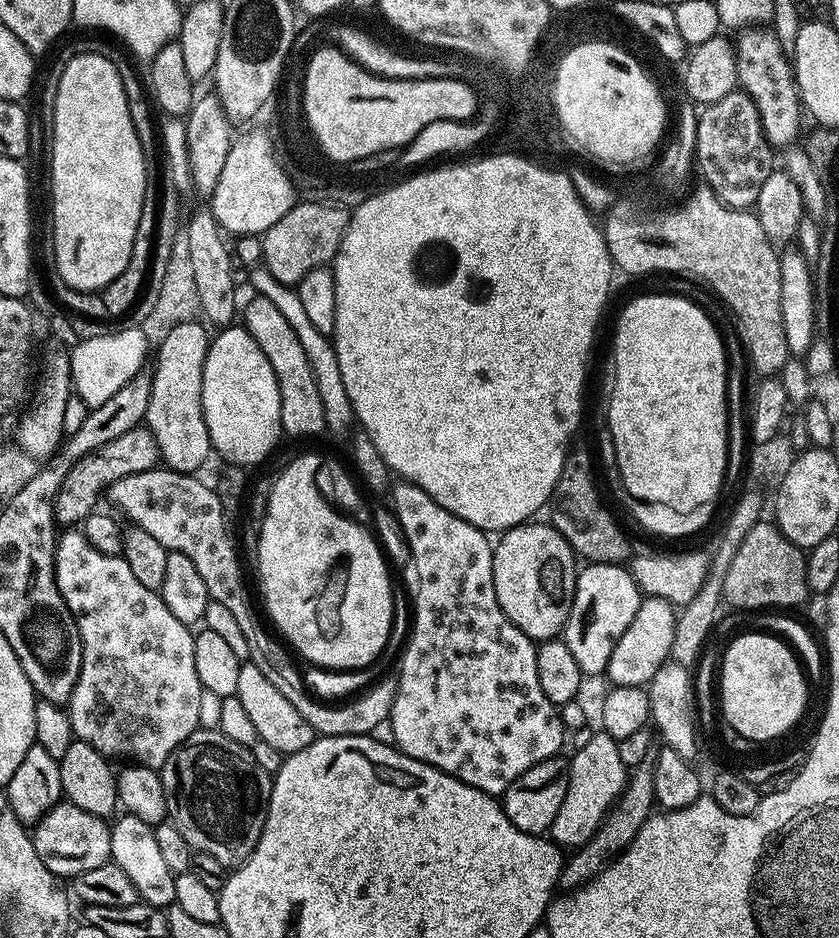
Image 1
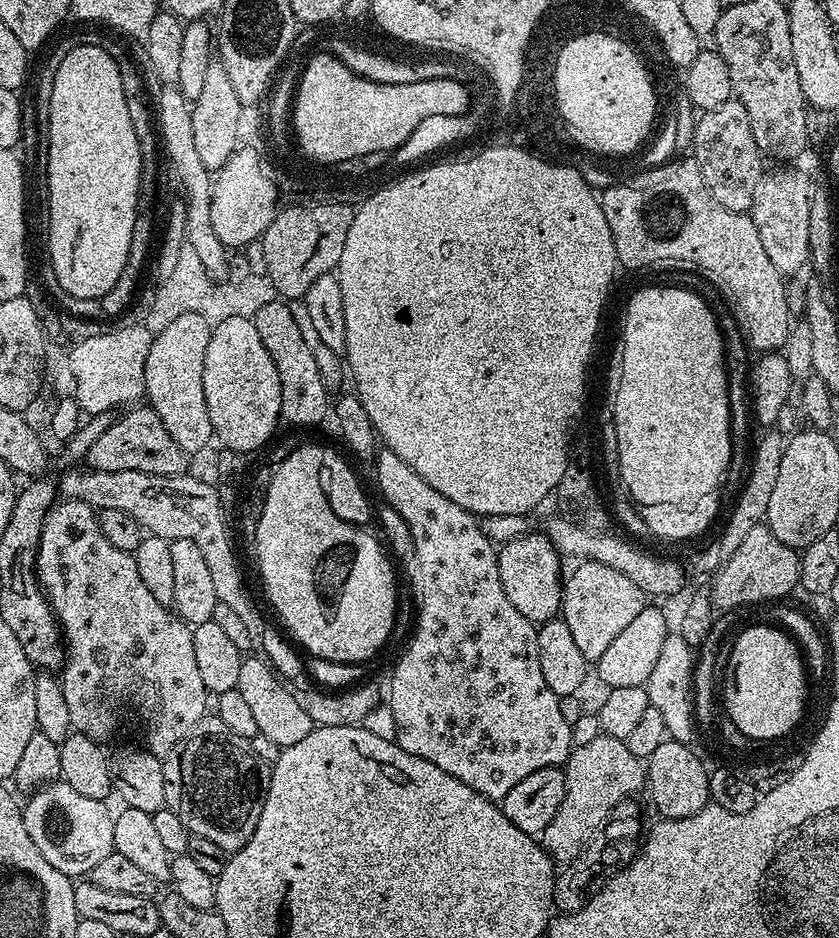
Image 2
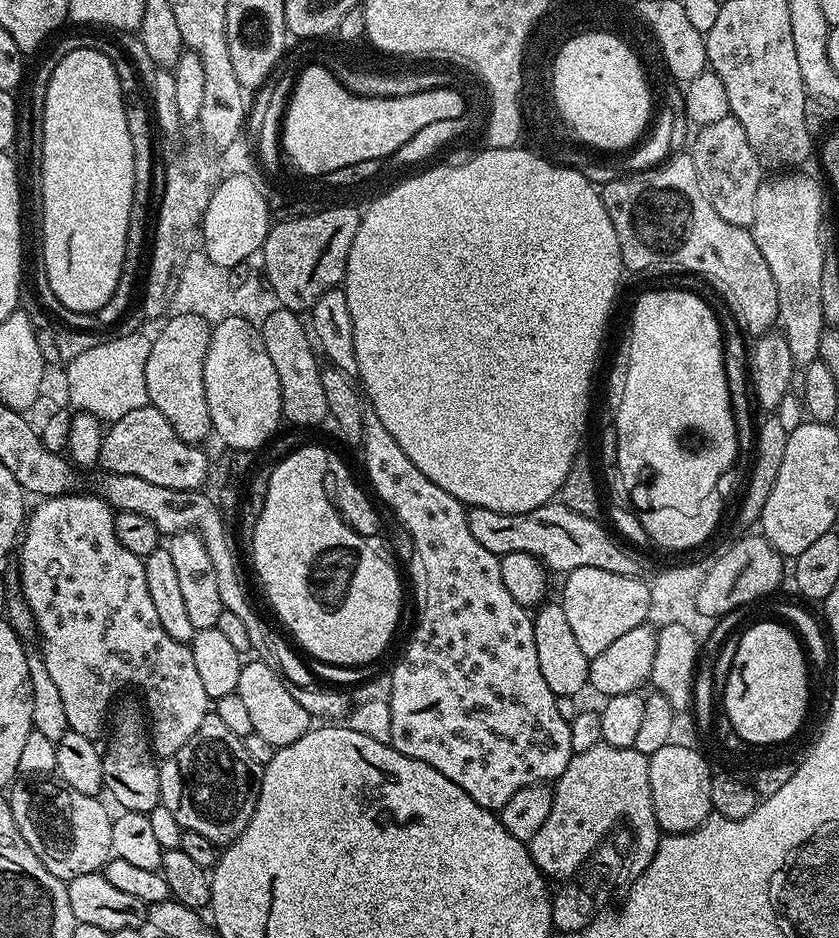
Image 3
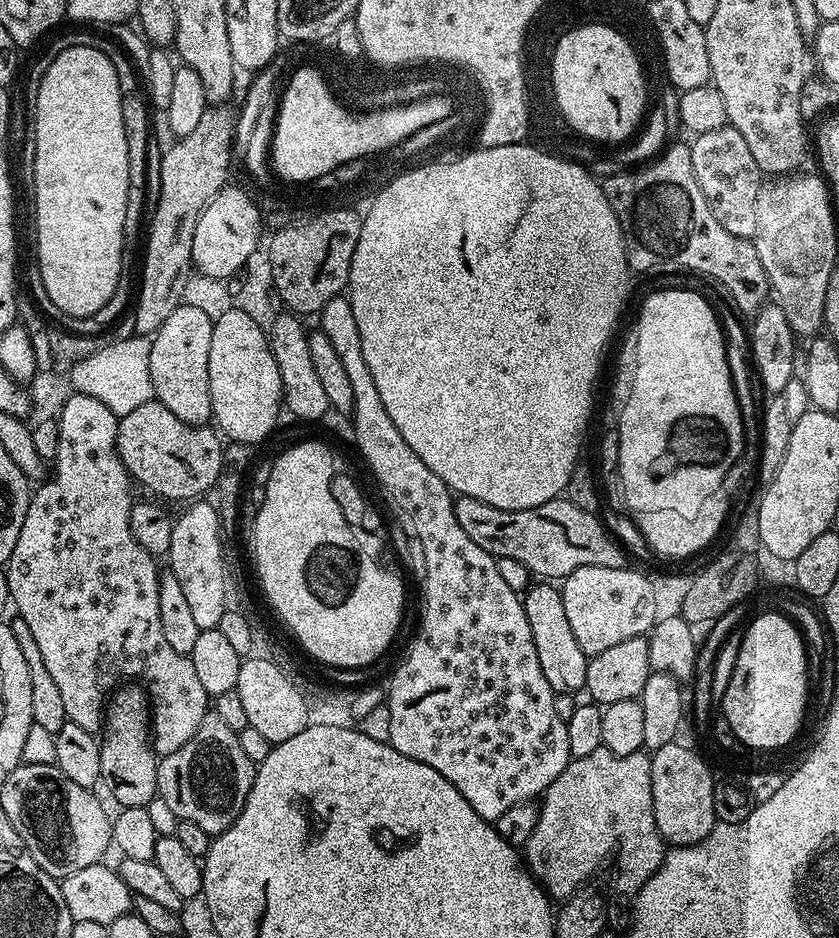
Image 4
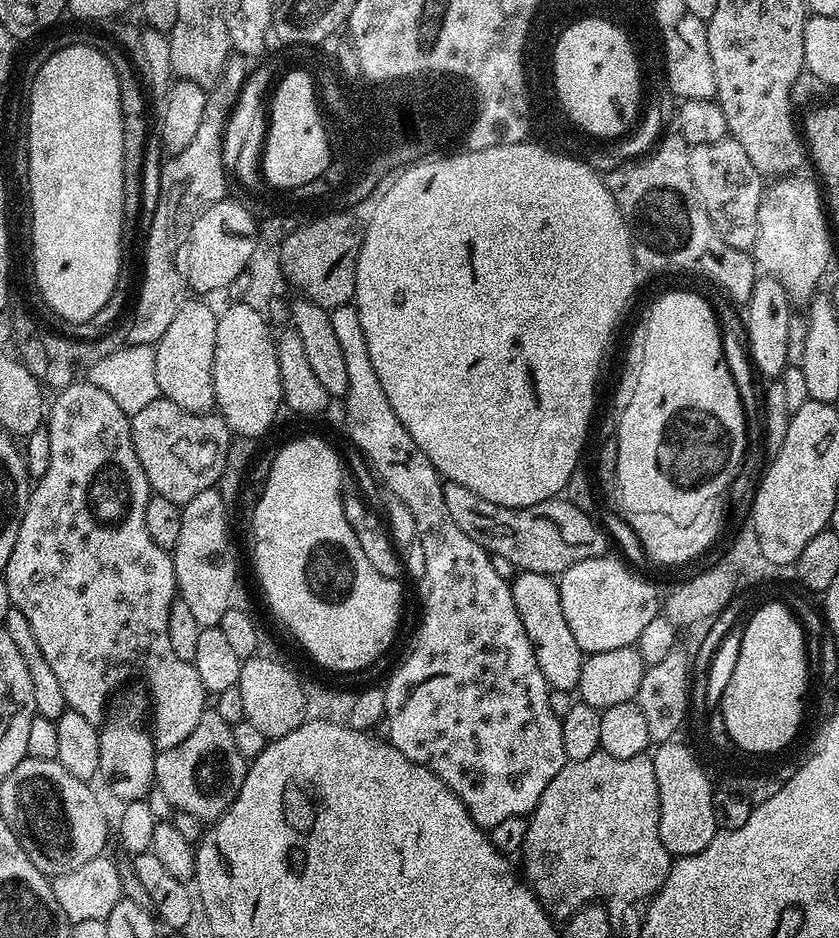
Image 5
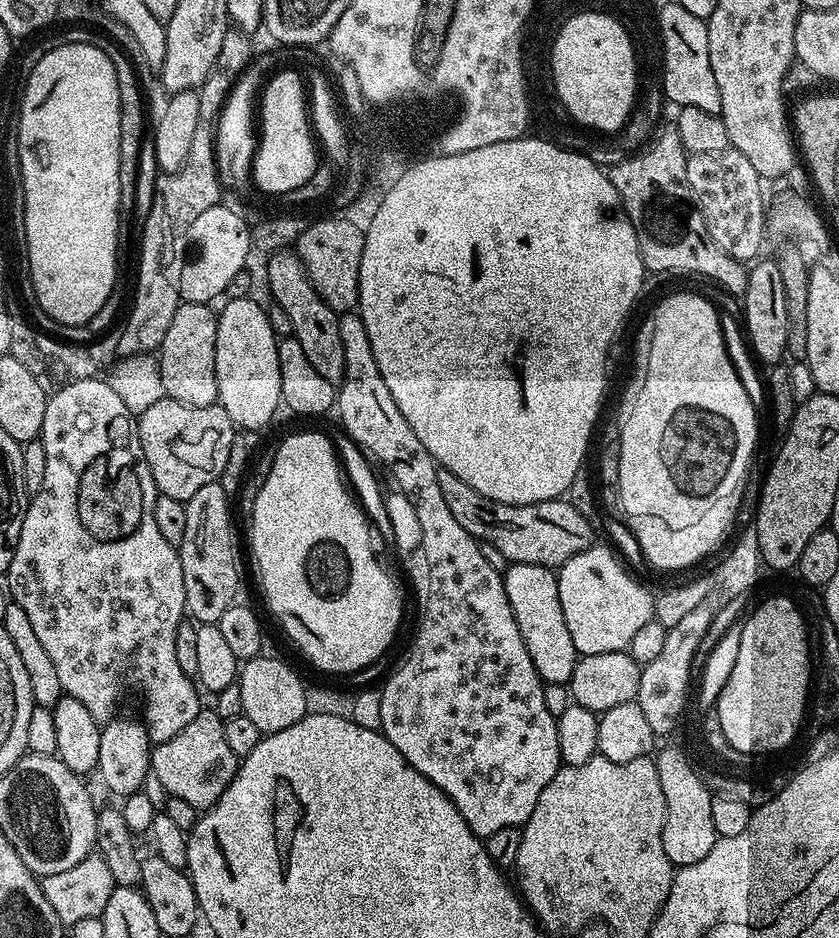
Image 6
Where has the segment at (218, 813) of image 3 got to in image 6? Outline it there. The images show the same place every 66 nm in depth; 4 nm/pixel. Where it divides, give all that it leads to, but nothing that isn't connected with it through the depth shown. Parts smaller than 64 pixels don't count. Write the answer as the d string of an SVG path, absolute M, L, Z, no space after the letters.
M202 710L183 730L178 730L174 738L153 747L150 772L162 782L169 796L182 798L198 810L207 810L222 798L237 767L238 757L226 746L224 721L215 710Z

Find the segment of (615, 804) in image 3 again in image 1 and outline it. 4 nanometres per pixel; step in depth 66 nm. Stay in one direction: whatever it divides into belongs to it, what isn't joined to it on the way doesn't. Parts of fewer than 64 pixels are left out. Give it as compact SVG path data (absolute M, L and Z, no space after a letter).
M596 730L590 742L582 749L573 751L568 760L566 798L562 798L558 814L554 814L554 822L550 829L551 839L564 850L589 840L608 815L609 808L624 791L629 775L630 769L622 762L622 754L618 754L617 740L603 730Z

